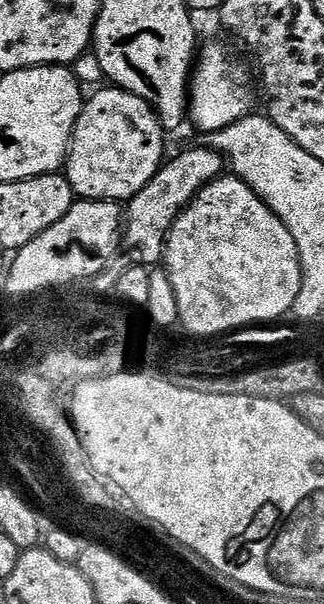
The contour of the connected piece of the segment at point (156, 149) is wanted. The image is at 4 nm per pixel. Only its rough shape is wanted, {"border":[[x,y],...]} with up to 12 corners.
{"border":[[121,87],[87,98],[64,174],[128,201],[162,166],[164,128]]}

